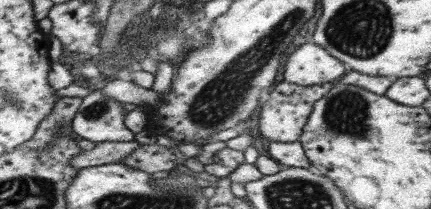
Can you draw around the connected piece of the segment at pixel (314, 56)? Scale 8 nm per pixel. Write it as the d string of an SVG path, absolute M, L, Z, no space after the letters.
M303 43L287 57L281 79L300 86L314 86L337 81L346 72L343 63L331 57L323 47Z

